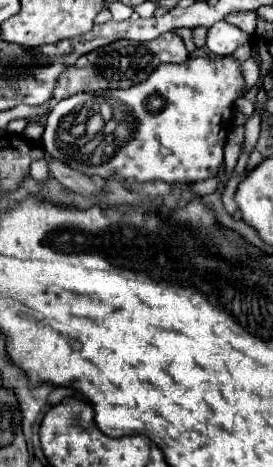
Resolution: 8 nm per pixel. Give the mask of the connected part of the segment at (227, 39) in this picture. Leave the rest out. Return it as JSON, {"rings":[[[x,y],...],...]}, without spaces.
{"rings":[[[219,20],[217,24],[213,24],[213,26],[209,28],[205,46],[207,46],[209,52],[215,54],[215,56],[229,56],[229,54],[235,52],[241,44],[245,44],[245,40],[247,40],[247,36],[245,36],[239,28],[227,24],[225,20]]]}

